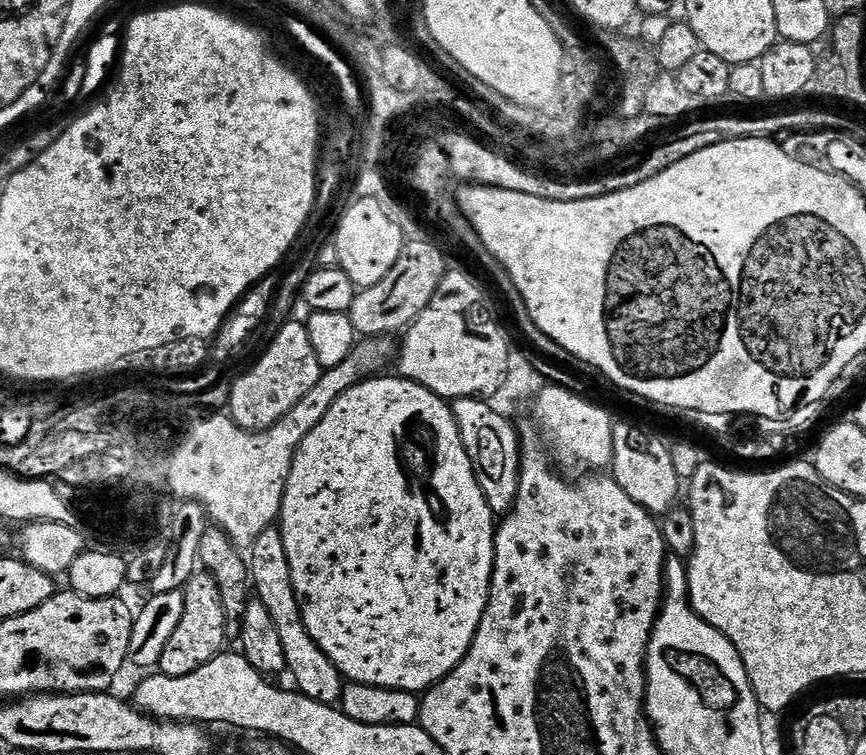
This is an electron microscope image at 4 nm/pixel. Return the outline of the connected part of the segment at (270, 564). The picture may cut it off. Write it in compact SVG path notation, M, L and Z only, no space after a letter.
M273 526L262 530L258 538L253 542L250 549L250 580L254 585L254 596L264 603L264 608L270 624L276 628L282 648L285 651L285 662L287 664L287 675L292 675L295 691L301 692L306 698L314 698L314 702L322 702L333 706L339 705L340 696L344 693L346 681L340 675L340 671L334 666L334 662L316 645L314 638L306 630L304 625L304 615L300 612L300 601L296 598L296 591L290 578L290 562L286 558L286 546L282 542L282 534L279 527Z

